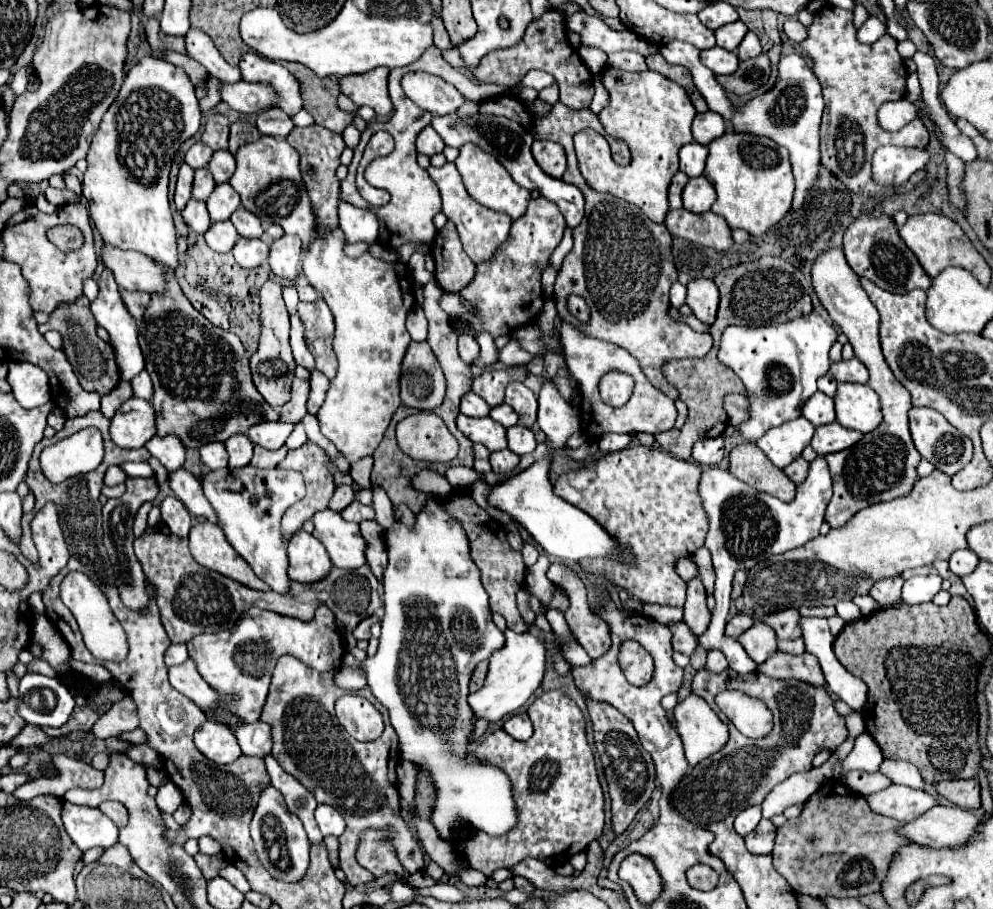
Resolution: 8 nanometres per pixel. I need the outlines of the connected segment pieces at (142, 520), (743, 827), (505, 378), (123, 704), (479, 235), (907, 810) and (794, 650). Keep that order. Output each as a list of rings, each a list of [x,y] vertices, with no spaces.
[[[143,503],[141,507],[139,507],[139,511],[137,511],[137,515],[135,515],[135,525],[133,525],[133,533],[135,535],[143,535],[143,531],[145,531],[145,527],[147,527],[147,513],[151,511],[151,503]]]
[[[759,805],[747,807],[745,811],[741,811],[741,813],[737,815],[737,819],[735,819],[735,831],[737,831],[741,837],[745,837],[745,835],[749,835],[749,833],[757,827],[759,821],[761,821],[761,807],[759,807]]]
[[[517,365],[513,369],[487,369],[473,379],[471,391],[483,397],[491,407],[501,405],[505,397],[505,387],[513,381],[525,381],[527,369],[525,365]]]
[[[127,697],[119,703],[115,703],[95,725],[93,725],[93,733],[97,739],[107,739],[107,737],[115,737],[123,731],[133,731],[137,729],[137,715],[133,713],[135,703],[129,701]]]
[[[445,163],[439,169],[429,167],[429,177],[439,187],[441,201],[443,201],[443,213],[447,215],[447,219],[451,219],[455,223],[459,237],[461,237],[461,243],[463,243],[463,251],[469,255],[469,259],[475,265],[489,261],[491,255],[497,251],[497,247],[509,237],[509,229],[511,229],[513,219],[505,211],[489,211],[487,207],[483,207],[475,199],[471,199],[463,181],[461,181],[459,171],[453,163]]]
[[[889,785],[887,789],[873,793],[867,797],[867,803],[873,811],[893,817],[897,821],[909,821],[917,815],[925,813],[935,805],[935,797],[931,797],[923,789],[913,789],[907,785]]]
[[[797,639],[797,641],[779,641],[777,651],[789,653],[789,655],[801,655],[803,653],[803,643],[801,643],[801,639]]]

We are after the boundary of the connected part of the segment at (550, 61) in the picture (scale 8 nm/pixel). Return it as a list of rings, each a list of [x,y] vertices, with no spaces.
[[[549,9],[543,13],[541,19],[535,19],[529,23],[521,43],[507,47],[507,49],[495,49],[489,51],[477,71],[473,71],[477,81],[487,81],[487,83],[501,83],[501,85],[515,85],[519,79],[523,79],[523,75],[529,69],[543,69],[547,73],[551,73],[555,77],[555,81],[559,83],[559,89],[563,93],[561,103],[569,109],[587,109],[591,105],[593,99],[593,89],[589,87],[589,79],[591,73],[585,67],[585,63],[581,63],[581,57],[577,55],[577,49],[573,49],[567,43],[567,29],[565,29],[565,15],[559,9]]]

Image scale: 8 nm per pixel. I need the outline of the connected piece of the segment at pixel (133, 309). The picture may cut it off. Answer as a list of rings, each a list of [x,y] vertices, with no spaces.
[[[119,289],[121,291],[121,297],[123,297],[123,303],[125,307],[129,309],[129,313],[139,321],[149,305],[149,293],[145,291],[127,291],[127,289]]]

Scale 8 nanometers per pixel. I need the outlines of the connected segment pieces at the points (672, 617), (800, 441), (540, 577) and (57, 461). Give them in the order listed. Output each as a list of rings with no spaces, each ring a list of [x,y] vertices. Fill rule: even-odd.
[[[647,603],[647,605],[643,605],[643,615],[667,625],[669,621],[681,621],[683,619],[683,609],[665,607],[665,605],[649,605]]]
[[[797,417],[789,423],[769,429],[761,439],[757,439],[757,447],[769,457],[769,461],[783,469],[801,457],[801,451],[809,445],[815,433],[815,425],[805,417]]]
[[[539,555],[537,563],[527,569],[527,577],[525,577],[527,587],[531,589],[533,595],[539,597],[543,609],[545,609],[545,605],[551,601],[551,589],[553,589],[553,583],[545,577],[549,565],[551,565],[551,563],[549,563],[547,555]]]
[[[83,429],[46,447],[40,454],[45,477],[58,484],[95,469],[103,459],[103,439],[97,429]]]

